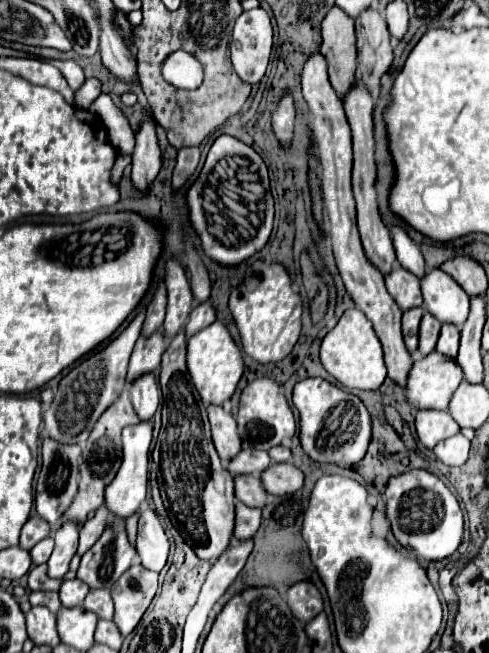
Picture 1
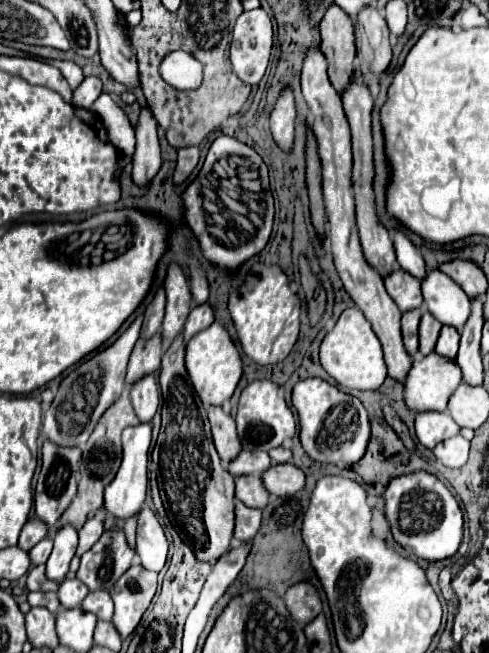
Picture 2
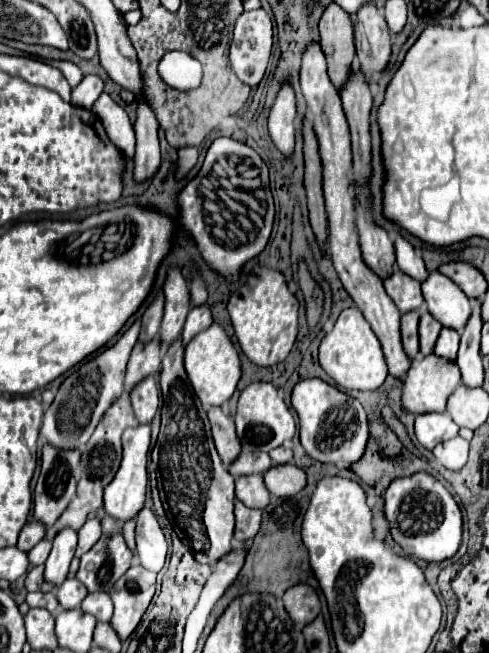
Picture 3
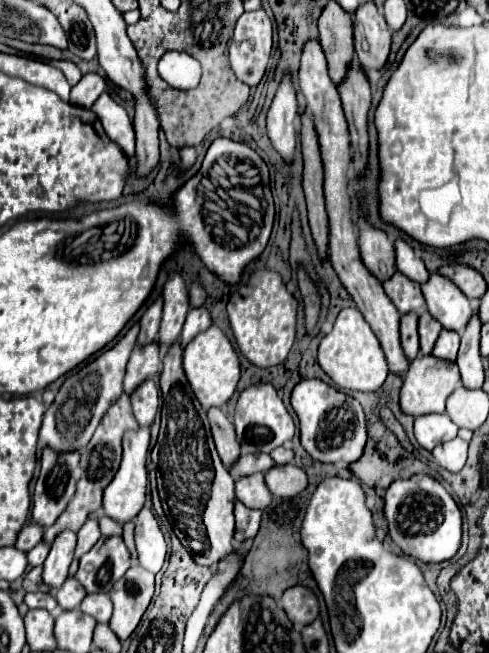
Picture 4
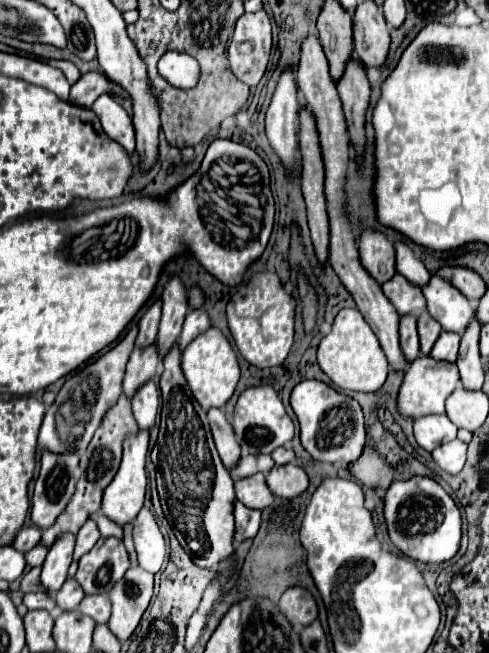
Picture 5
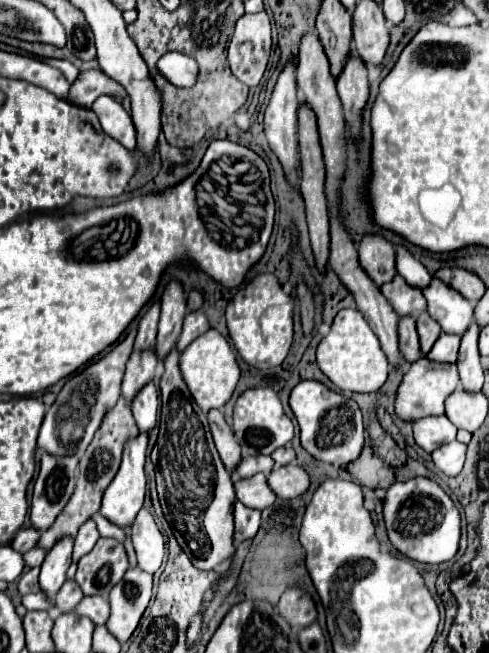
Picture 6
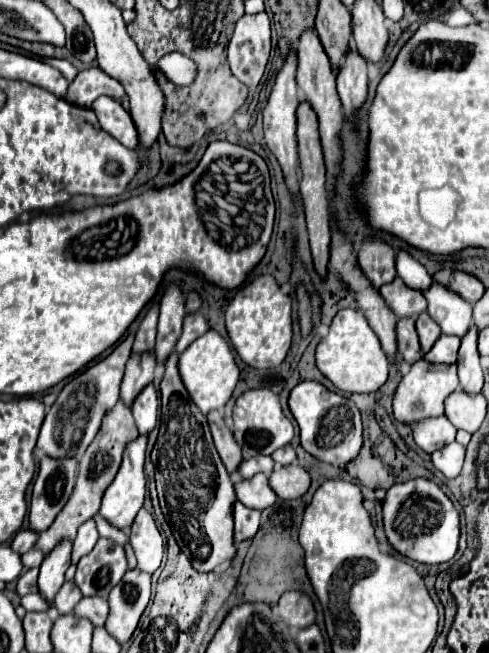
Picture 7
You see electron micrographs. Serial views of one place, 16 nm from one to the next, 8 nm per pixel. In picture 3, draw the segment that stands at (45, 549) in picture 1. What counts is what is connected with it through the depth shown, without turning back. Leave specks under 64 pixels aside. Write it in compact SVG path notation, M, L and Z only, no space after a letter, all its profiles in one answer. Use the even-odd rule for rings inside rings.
M44 538L40 544L36 544L36 546L34 546L34 550L30 550L30 552L28 552L30 564L32 564L32 566L44 564L44 562L46 562L46 558L48 558L48 554L50 554L50 550L52 550L52 542L48 542L48 540Z

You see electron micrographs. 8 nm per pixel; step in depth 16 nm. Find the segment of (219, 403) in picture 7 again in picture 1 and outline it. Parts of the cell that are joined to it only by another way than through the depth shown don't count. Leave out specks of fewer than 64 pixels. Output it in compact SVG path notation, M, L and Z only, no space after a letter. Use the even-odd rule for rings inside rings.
M216 320L214 324L210 324L208 328L202 328L188 340L188 370L206 406L222 404L234 394L236 384L244 374L244 358L238 344L230 336L228 328L224 326L224 322Z

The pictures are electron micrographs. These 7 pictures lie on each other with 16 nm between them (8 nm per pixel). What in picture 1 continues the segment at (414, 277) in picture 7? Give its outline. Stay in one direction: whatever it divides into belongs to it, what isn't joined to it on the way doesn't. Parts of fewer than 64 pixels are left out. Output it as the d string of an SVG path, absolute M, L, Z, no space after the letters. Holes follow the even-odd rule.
M396 224L392 226L392 240L394 240L394 250L396 250L396 258L398 262L410 270L412 274L416 274L418 278L424 276L424 258L420 252L420 246L410 238L406 226Z

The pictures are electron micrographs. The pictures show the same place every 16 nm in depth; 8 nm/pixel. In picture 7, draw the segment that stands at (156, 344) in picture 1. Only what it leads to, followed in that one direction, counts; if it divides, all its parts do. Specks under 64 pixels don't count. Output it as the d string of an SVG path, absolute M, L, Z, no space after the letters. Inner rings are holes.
M152 352L130 356L130 360L126 364L126 374L124 374L124 380L122 380L122 390L120 390L120 396L128 406L132 404L134 396L146 384L152 382L156 366L158 366L158 362L156 362L156 356Z

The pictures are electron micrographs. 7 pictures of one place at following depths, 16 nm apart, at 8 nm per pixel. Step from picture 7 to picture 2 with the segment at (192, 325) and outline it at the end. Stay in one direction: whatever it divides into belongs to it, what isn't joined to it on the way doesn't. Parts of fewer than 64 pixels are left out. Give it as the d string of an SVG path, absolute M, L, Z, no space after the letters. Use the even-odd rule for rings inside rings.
M208 302L196 306L196 308L190 312L188 322L186 322L186 326L184 326L184 340L188 342L196 332L208 328L212 322L214 322L214 310L212 310L212 306L210 306Z

